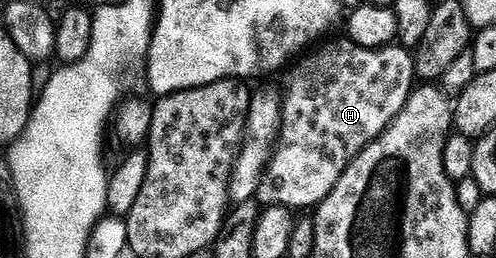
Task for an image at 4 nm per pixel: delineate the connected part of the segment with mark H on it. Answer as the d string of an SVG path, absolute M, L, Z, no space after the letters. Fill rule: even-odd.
M348 38L325 43L318 43L312 50L306 51L288 69L290 72L285 80L285 98L283 97L280 105L279 135L256 194L256 199L262 205L290 210L313 210L318 204L322 204L349 163L368 144L383 135L413 93L415 60L410 49L402 46L365 49L353 44Z

